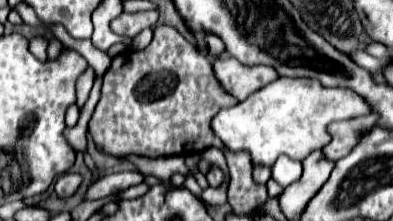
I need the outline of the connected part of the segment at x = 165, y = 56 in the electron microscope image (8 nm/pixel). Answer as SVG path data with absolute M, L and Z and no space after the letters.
M157 25L153 41L143 51L125 51L113 57L111 67L103 75L101 99L89 121L89 131L97 145L115 157L153 155L153 153L199 153L209 143L219 143L209 127L219 109L231 107L237 101L221 91L213 77L213 67L207 55L199 53L177 29Z

